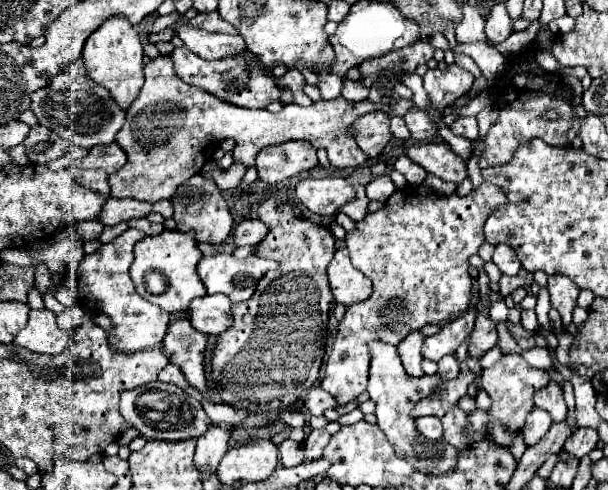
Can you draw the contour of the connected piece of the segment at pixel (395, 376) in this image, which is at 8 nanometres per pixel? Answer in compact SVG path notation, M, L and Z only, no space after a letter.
M373 341L373 343L369 343L369 349L371 349L371 369L369 369L367 393L371 395L371 401L375 401L375 405L377 405L377 409L375 409L377 425L387 435L395 453L399 457L405 457L409 461L409 465L413 465L413 469L423 471L423 473L443 473L443 471L453 469L457 465L455 447L445 443L443 439L429 441L423 435L419 435L417 425L415 425L415 417L409 415L413 411L413 407L433 391L433 387L439 381L439 375L433 375L433 377L407 375L401 359L397 355L397 349L393 345Z

